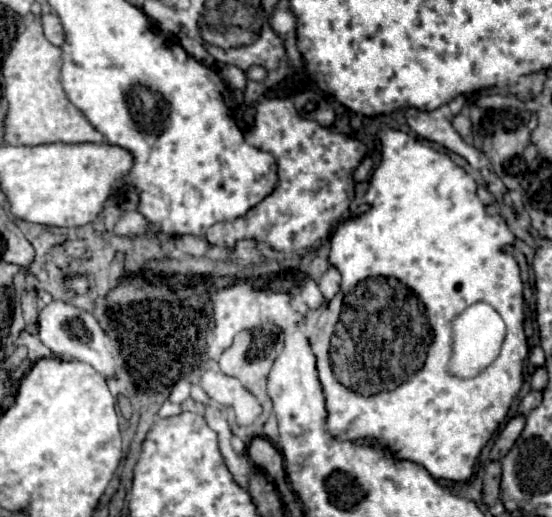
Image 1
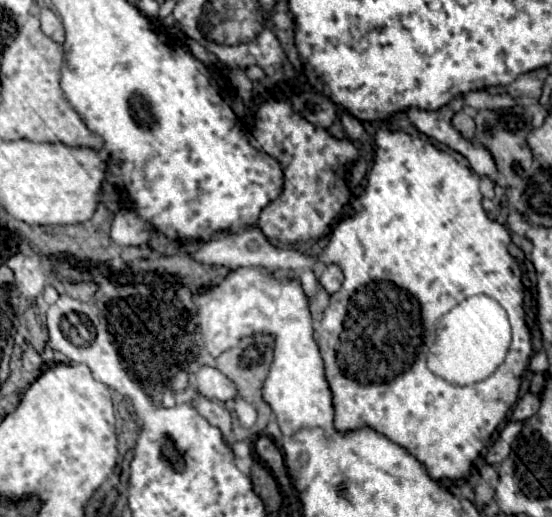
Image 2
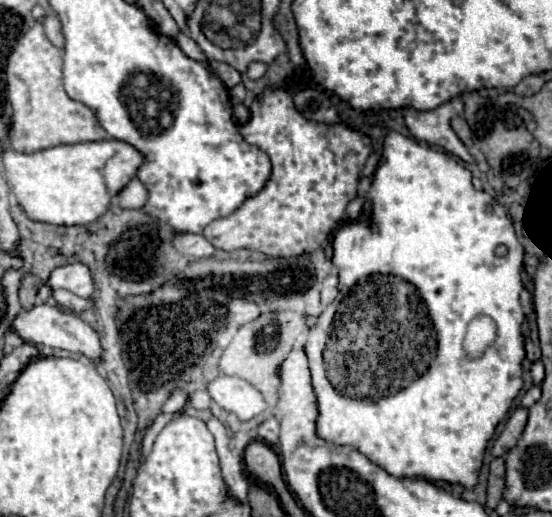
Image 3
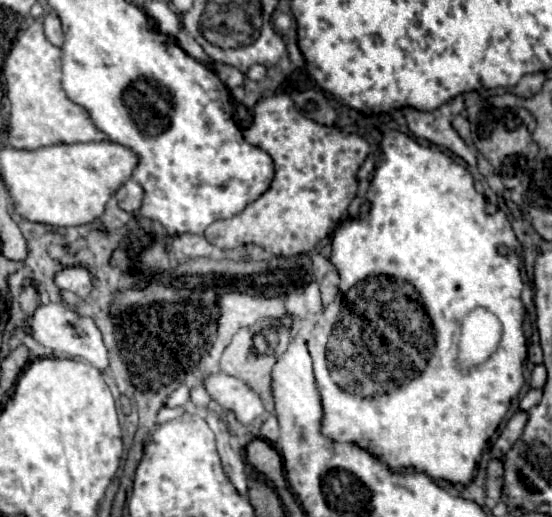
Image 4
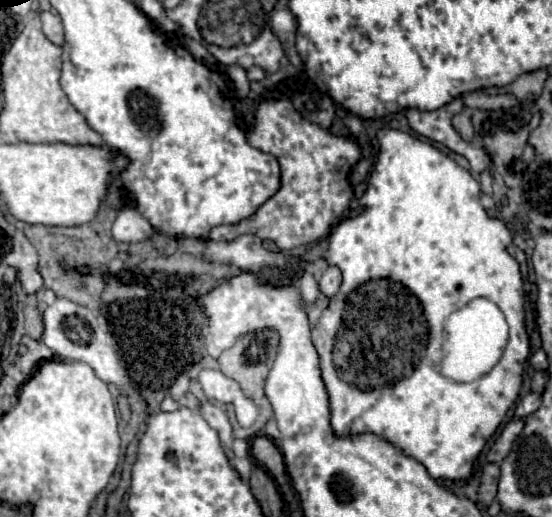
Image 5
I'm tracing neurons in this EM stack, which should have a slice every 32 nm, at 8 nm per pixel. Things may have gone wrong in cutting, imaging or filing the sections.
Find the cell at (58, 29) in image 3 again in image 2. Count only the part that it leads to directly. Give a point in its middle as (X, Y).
(52, 25)

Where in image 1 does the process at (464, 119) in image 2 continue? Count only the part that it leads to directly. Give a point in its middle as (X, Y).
(462, 125)

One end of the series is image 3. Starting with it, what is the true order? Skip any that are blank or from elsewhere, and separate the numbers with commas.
3, 4, 1, 5, 2

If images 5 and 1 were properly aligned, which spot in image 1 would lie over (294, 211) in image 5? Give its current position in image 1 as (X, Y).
(294, 211)

